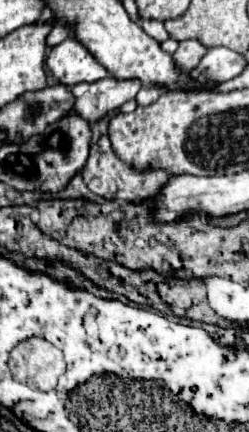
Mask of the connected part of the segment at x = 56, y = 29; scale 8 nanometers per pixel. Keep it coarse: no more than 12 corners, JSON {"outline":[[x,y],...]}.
{"outline":[[56,23],[46,37],[46,45],[54,47],[72,35],[70,27]]}

